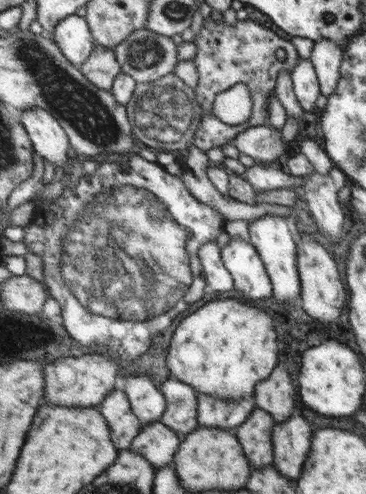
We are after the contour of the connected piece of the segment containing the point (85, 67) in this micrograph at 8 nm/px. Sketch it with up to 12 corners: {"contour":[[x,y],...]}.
{"contour":[[94,43],[80,71],[111,92],[121,68],[110,48]]}

